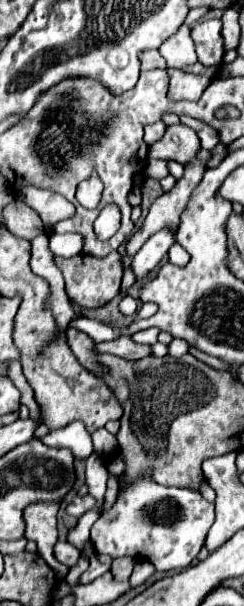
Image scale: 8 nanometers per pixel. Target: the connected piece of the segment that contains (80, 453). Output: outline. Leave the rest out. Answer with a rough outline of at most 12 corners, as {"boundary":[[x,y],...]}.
{"boundary":[[80,421],[42,437],[48,447],[70,449],[76,461],[92,455],[90,433]]}

